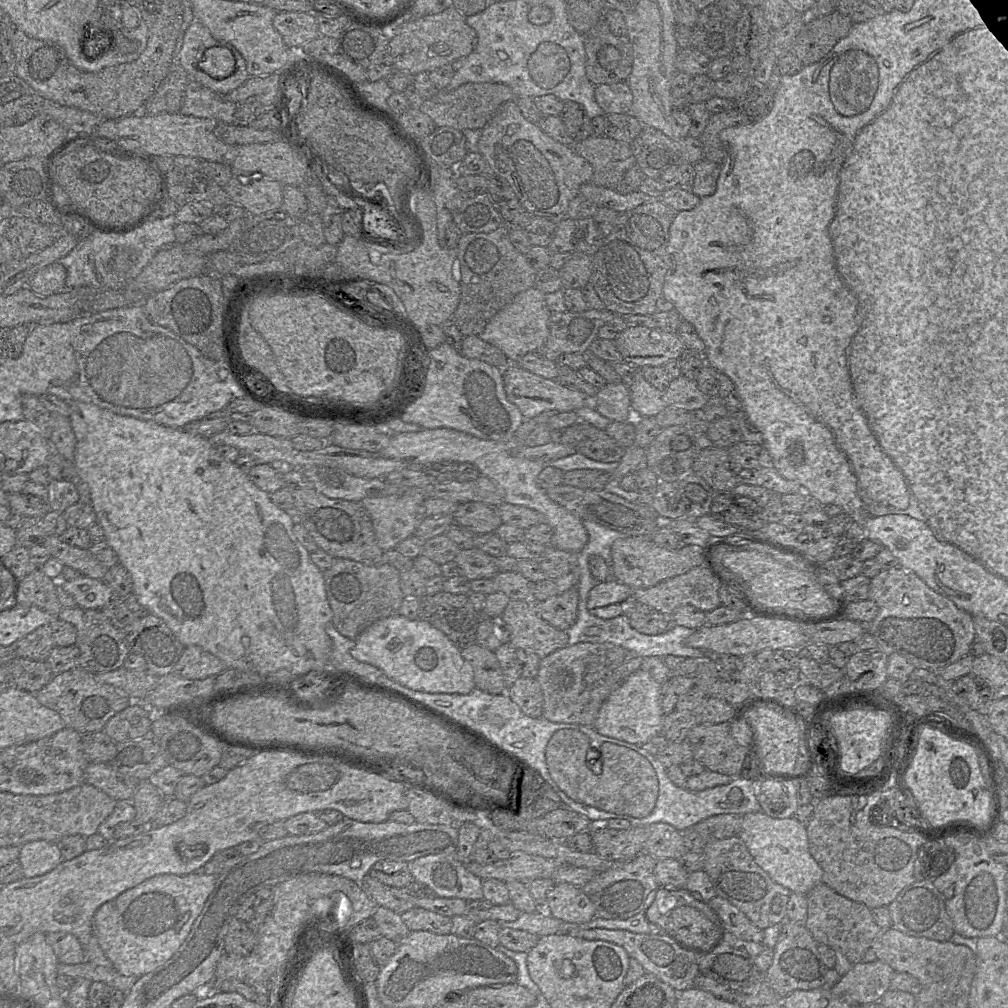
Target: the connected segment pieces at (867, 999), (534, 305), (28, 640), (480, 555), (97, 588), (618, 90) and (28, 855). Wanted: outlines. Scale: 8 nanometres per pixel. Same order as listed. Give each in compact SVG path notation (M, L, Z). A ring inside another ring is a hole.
M877 959L852 965L847 974L830 989L830 992L852 1005L876 1003L889 990L896 972Z
M535 287L517 294L513 300L498 311L485 326L479 337L499 348L511 363L528 353L540 353L549 336L550 310L545 294Z
M43 625L19 640L13 647L17 657L46 661L56 645L50 625Z
M475 547L460 550L454 561L461 568L461 575L471 581L493 579L499 572L495 558Z
M80 575L72 580L58 580L58 583L74 597L77 607L84 609L102 609L115 597L101 579Z
M627 82L595 86L595 100L605 115L630 114L633 96Z
M38 840L21 846L18 861L23 877L34 878L54 870L62 857L56 843Z

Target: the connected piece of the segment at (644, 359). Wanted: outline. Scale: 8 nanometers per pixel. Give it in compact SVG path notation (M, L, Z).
M628 325L613 341L622 360L637 368L663 367L671 360L679 360L685 350L677 332L666 332L659 327Z

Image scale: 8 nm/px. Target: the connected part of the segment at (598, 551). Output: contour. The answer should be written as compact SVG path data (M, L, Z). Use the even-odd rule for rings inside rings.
M585 521L582 523L588 534L588 541L583 549L578 552L578 557L583 558L584 563L589 562L590 556L599 555L610 567L612 565L612 545L614 542L624 537L636 537L624 535L595 522Z

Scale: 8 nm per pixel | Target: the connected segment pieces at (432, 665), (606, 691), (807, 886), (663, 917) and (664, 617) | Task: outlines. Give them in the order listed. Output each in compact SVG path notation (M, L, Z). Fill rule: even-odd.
M396 613L375 621L355 639L351 656L377 667L400 685L419 692L469 694L476 687L472 668L463 658L462 649L420 618L409 620Z
M580 642L542 657L536 676L543 694L542 716L555 723L593 726L609 695L642 663L643 657L634 651L609 642Z
M763 811L742 816L738 835L745 843L756 864L770 878L792 893L806 895L814 886L822 883L823 871L809 852L806 826L796 817L777 819Z
M661 891L648 909L647 917L660 926L667 927L668 917L680 906L696 908L714 923L714 914L707 905L680 891Z
M639 601L630 604L624 615L635 630L647 635L663 634L676 626L672 615L659 612Z

